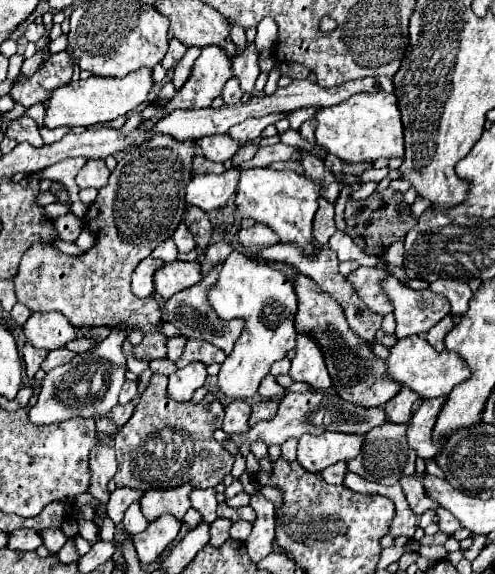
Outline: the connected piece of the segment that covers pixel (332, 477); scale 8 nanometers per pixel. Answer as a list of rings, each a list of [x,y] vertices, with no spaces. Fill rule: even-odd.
[[[341,461],[341,463],[331,465],[331,467],[327,467],[325,471],[321,471],[321,477],[323,477],[327,483],[339,485],[339,483],[343,483],[343,475],[345,475],[345,473],[347,473],[347,467],[345,467],[345,461]]]

